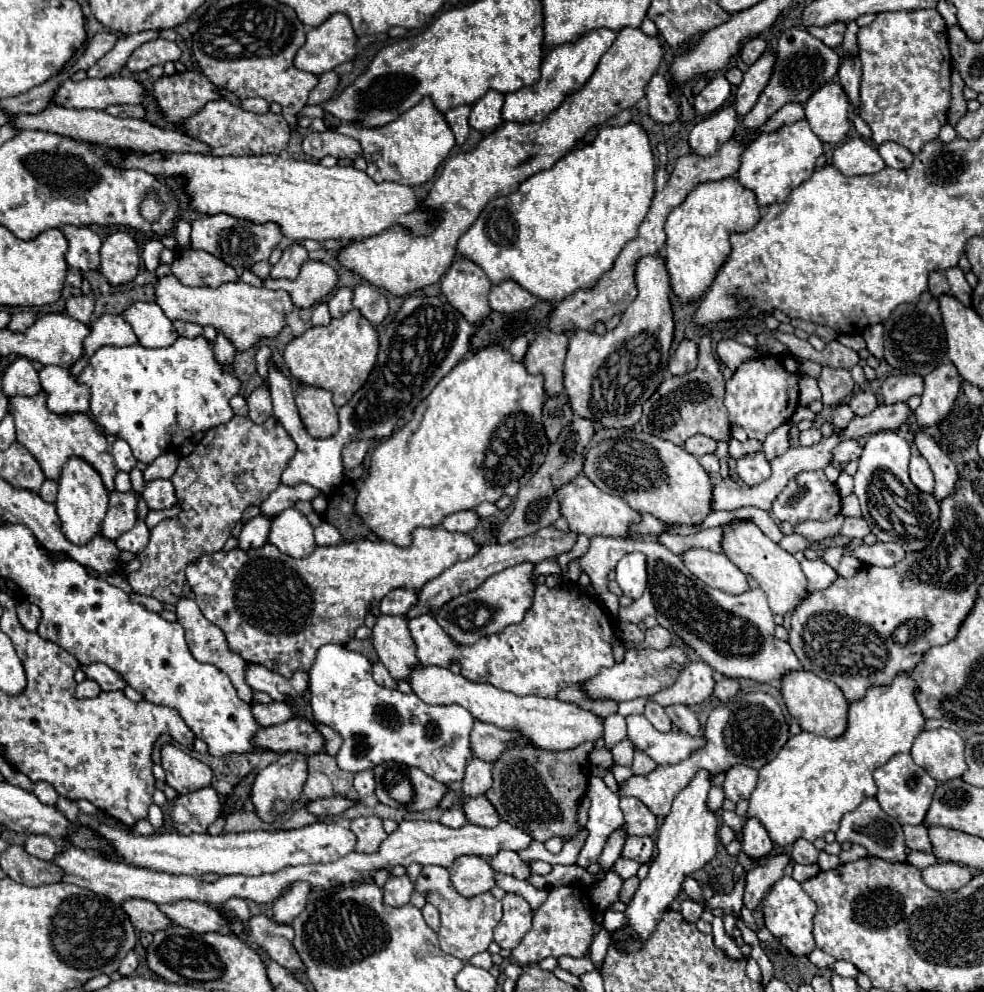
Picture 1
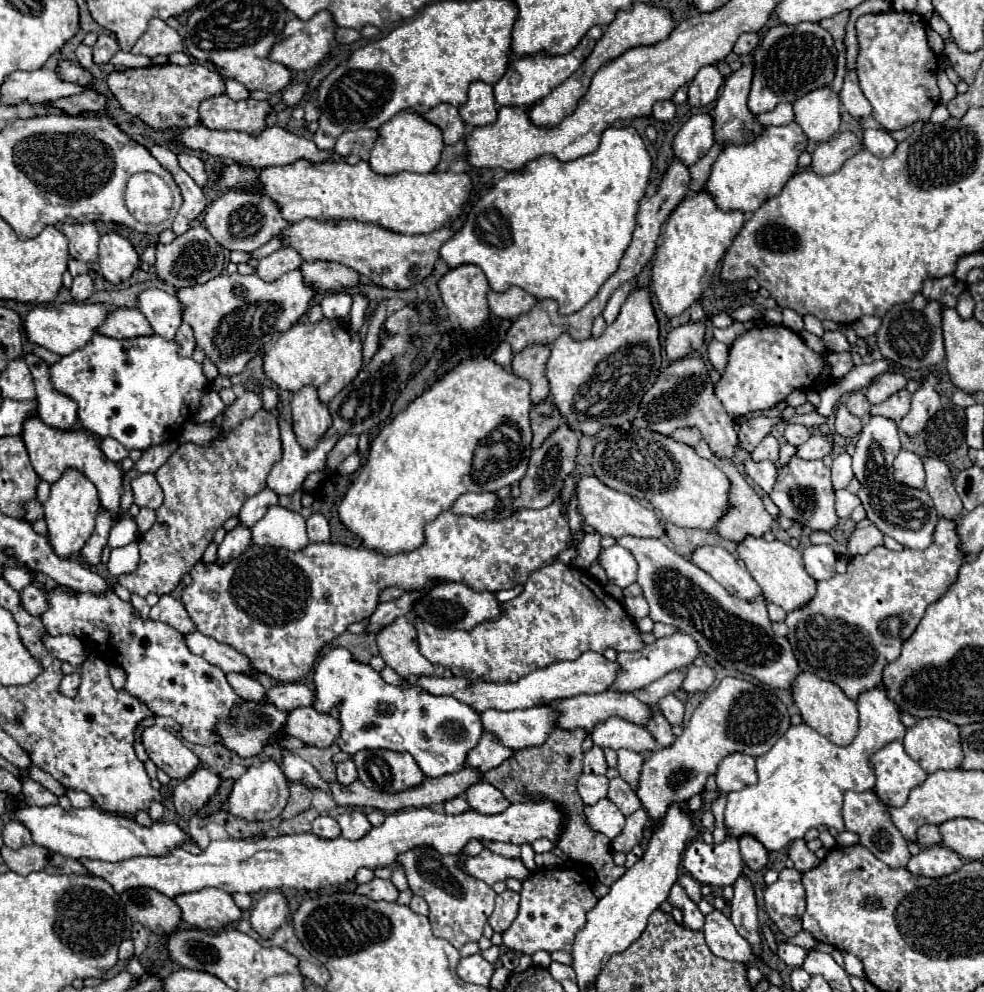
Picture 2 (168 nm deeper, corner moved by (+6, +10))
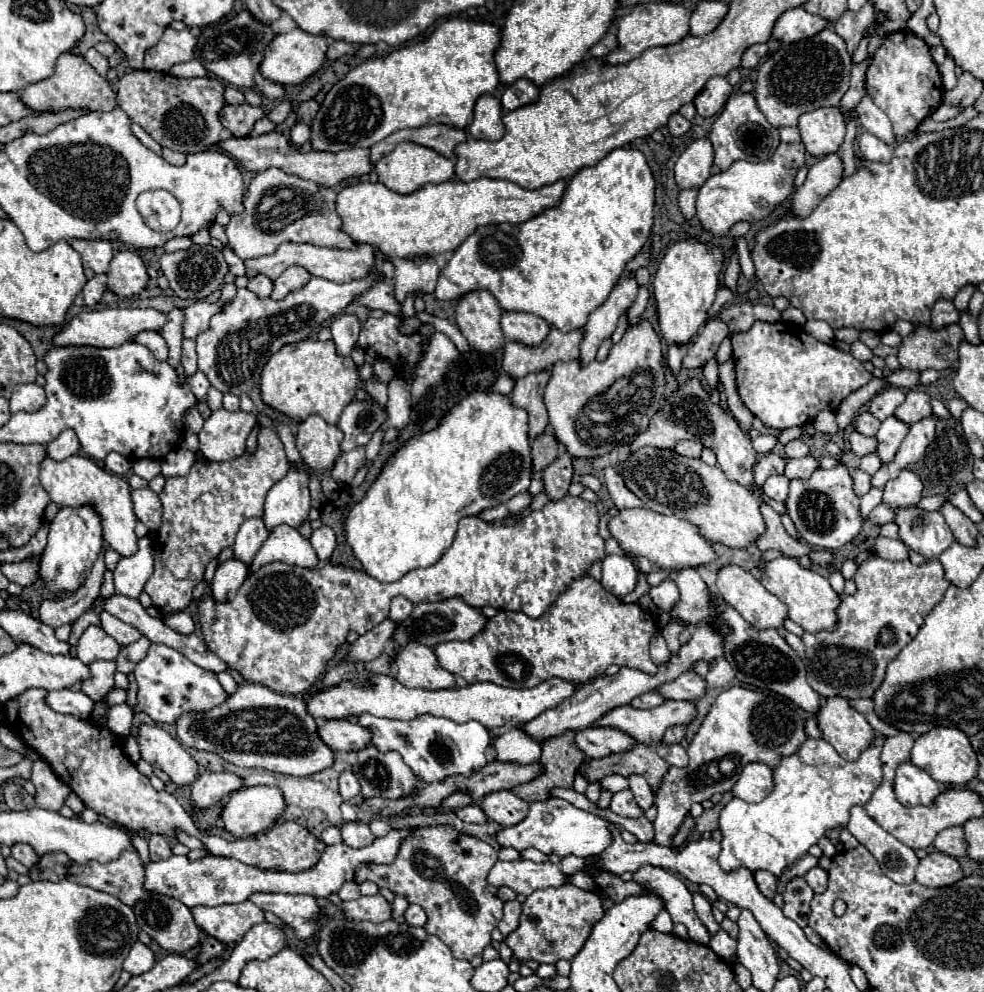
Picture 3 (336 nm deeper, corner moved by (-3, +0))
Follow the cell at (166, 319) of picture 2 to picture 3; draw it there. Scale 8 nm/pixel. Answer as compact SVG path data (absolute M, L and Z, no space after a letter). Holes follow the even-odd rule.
M195 302L185 308L185 322L183 326L183 338L197 338L201 332L209 328L209 320L213 314L219 312L219 304L209 302Z

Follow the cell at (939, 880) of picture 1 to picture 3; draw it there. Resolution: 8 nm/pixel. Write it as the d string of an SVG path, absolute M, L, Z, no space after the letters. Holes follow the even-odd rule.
M933 852L927 854L915 874L915 882L929 886L929 888L941 888L941 886L951 886L957 880L963 878L963 870L959 862L943 852Z

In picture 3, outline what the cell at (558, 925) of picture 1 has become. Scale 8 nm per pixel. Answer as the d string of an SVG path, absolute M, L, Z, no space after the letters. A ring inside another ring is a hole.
M569 882L559 888L535 890L523 904L519 928L505 938L505 944L513 950L513 956L519 962L535 960L539 964L555 964L561 958L571 960L589 938L593 924L599 922L603 914L605 910L597 894L581 890Z

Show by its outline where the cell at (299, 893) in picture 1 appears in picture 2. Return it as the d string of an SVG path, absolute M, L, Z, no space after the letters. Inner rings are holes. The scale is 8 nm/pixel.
M268 892L250 912L252 930L260 938L270 940L274 932L288 920L288 902L280 892Z

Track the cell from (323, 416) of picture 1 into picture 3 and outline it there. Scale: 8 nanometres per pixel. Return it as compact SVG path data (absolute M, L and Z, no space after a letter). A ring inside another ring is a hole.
M311 414L303 422L299 422L297 430L297 448L301 452L303 464L313 472L323 472L333 468L337 456L341 454L339 444L343 440L343 432L327 424L321 416Z

